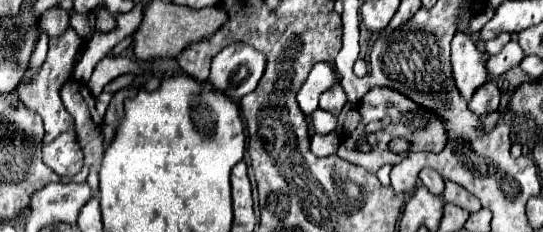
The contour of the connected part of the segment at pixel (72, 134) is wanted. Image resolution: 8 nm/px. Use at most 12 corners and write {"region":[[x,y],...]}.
{"region":[[72,28],[50,38],[32,84],[16,88],[46,130],[44,164],[58,176],[84,166],[60,86],[84,42]]}

